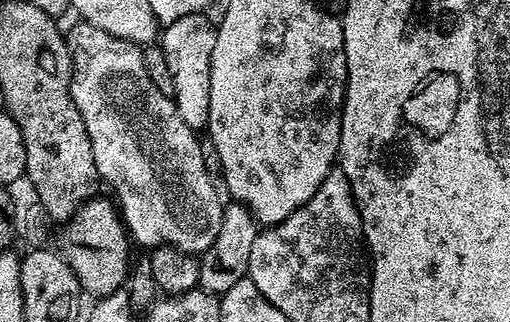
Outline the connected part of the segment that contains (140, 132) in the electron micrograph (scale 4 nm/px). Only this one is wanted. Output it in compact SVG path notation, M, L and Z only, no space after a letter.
M76 23L66 34L71 53L71 98L85 123L93 147L93 163L99 177L115 189L114 200L136 246L168 245L182 253L201 255L221 229L224 202L219 201L213 174L205 167L205 149L199 146L196 130L188 127L178 114L174 100L162 94L149 77L143 62L144 50L133 42L115 38L100 28Z

